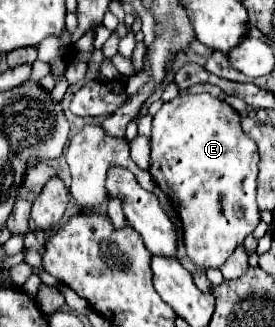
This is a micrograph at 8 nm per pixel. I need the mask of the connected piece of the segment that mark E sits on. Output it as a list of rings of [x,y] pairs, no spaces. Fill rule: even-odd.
[[[181,93],[167,101],[153,117],[151,127],[151,167],[155,183],[169,195],[177,215],[183,221],[183,235],[189,259],[205,271],[207,267],[219,269],[227,257],[235,251],[243,239],[255,231],[259,225],[259,209],[255,201],[257,173],[259,173],[259,151],[255,141],[251,141],[241,129],[241,117],[225,101],[203,95]]]

